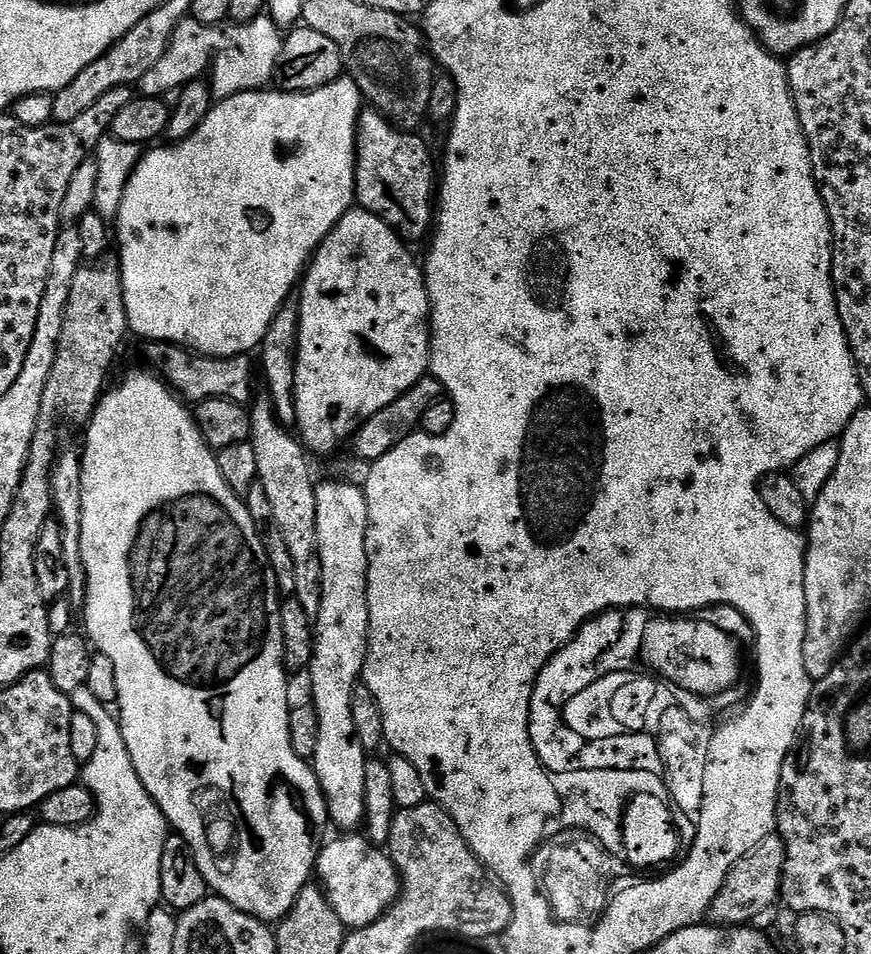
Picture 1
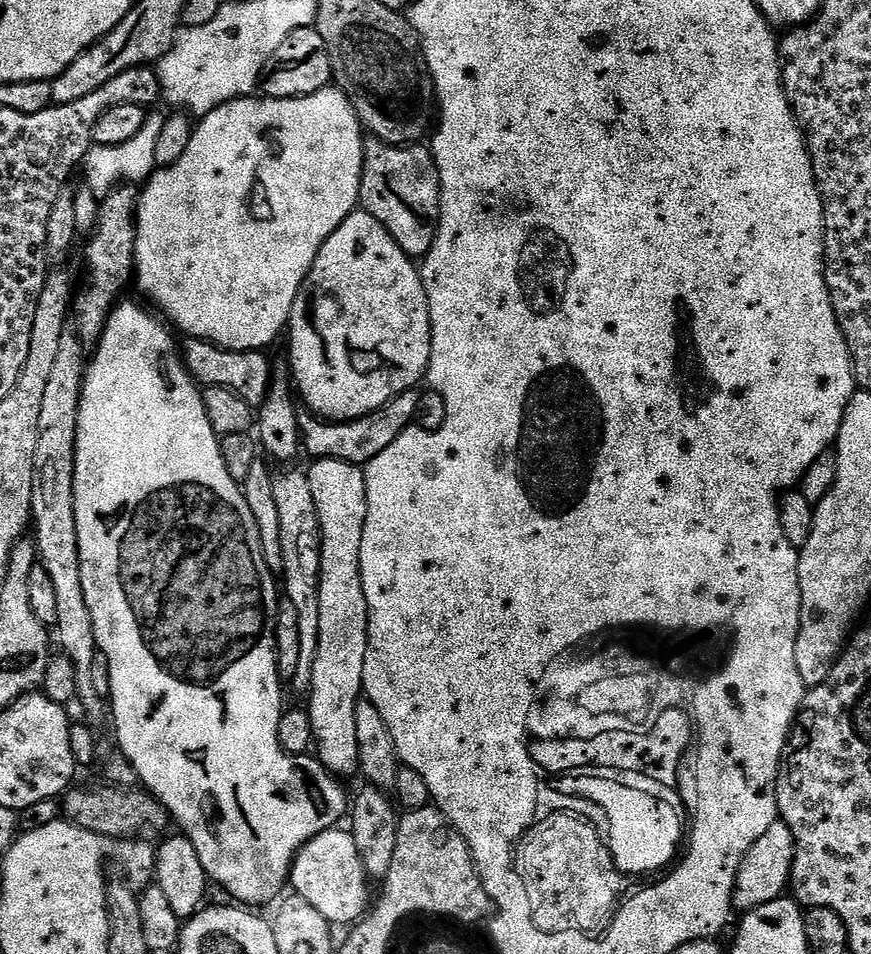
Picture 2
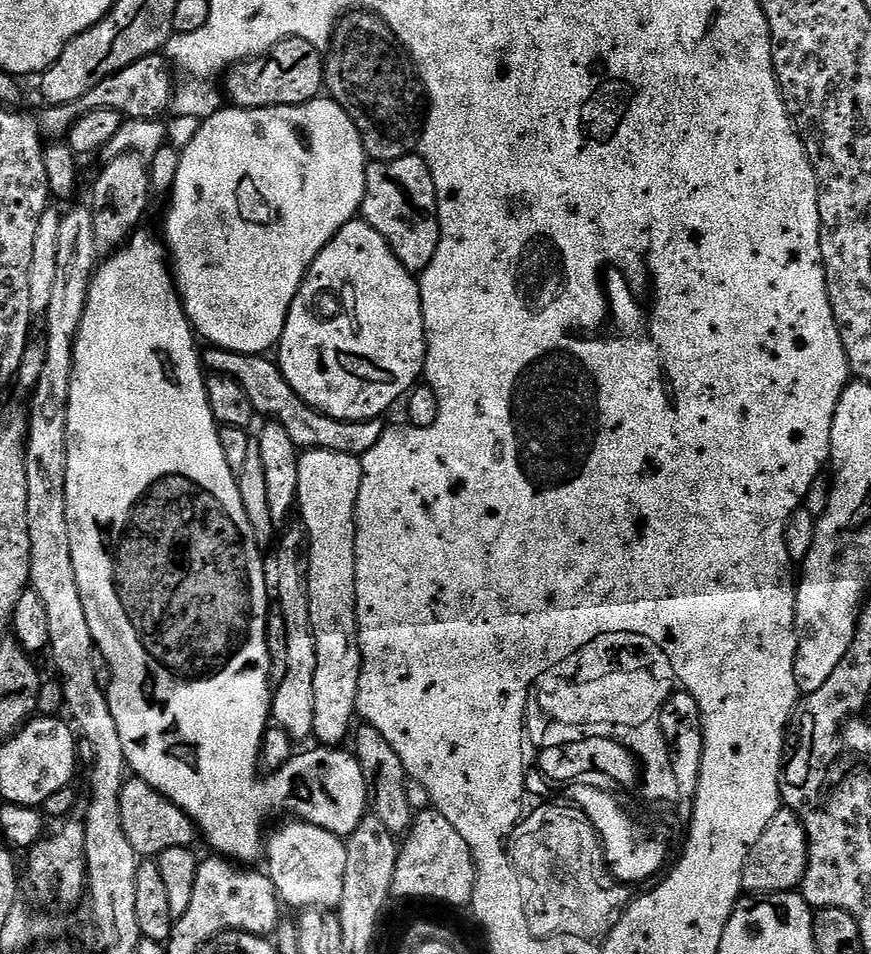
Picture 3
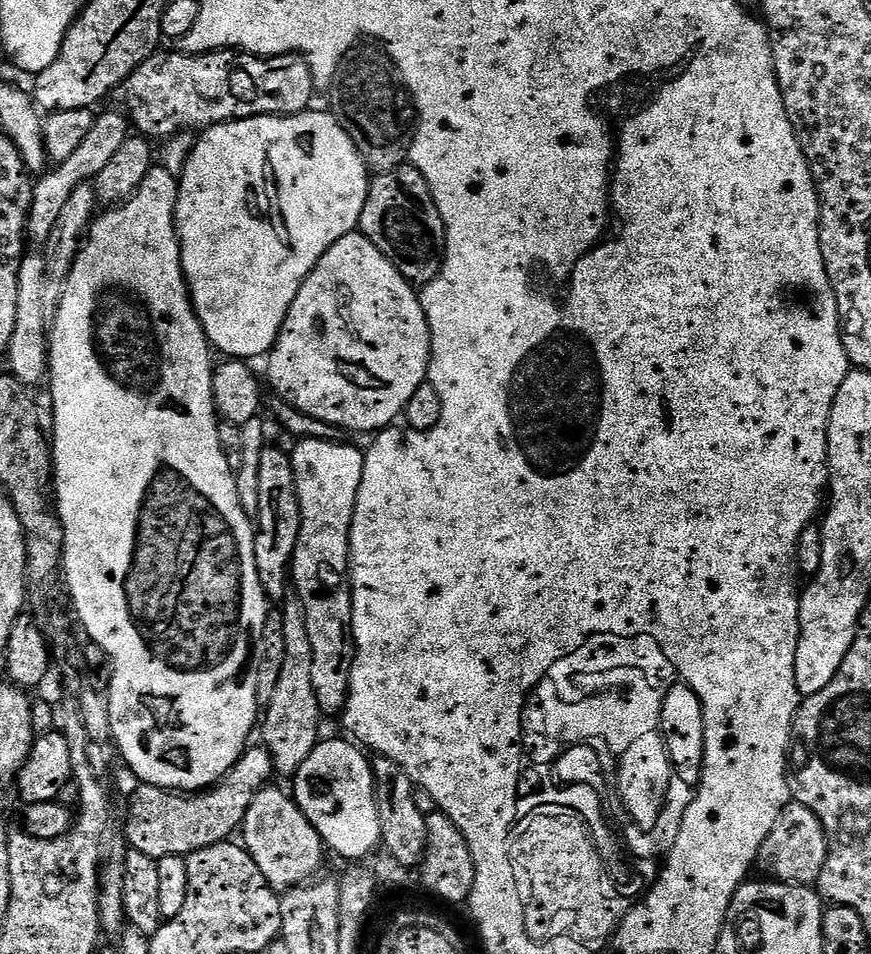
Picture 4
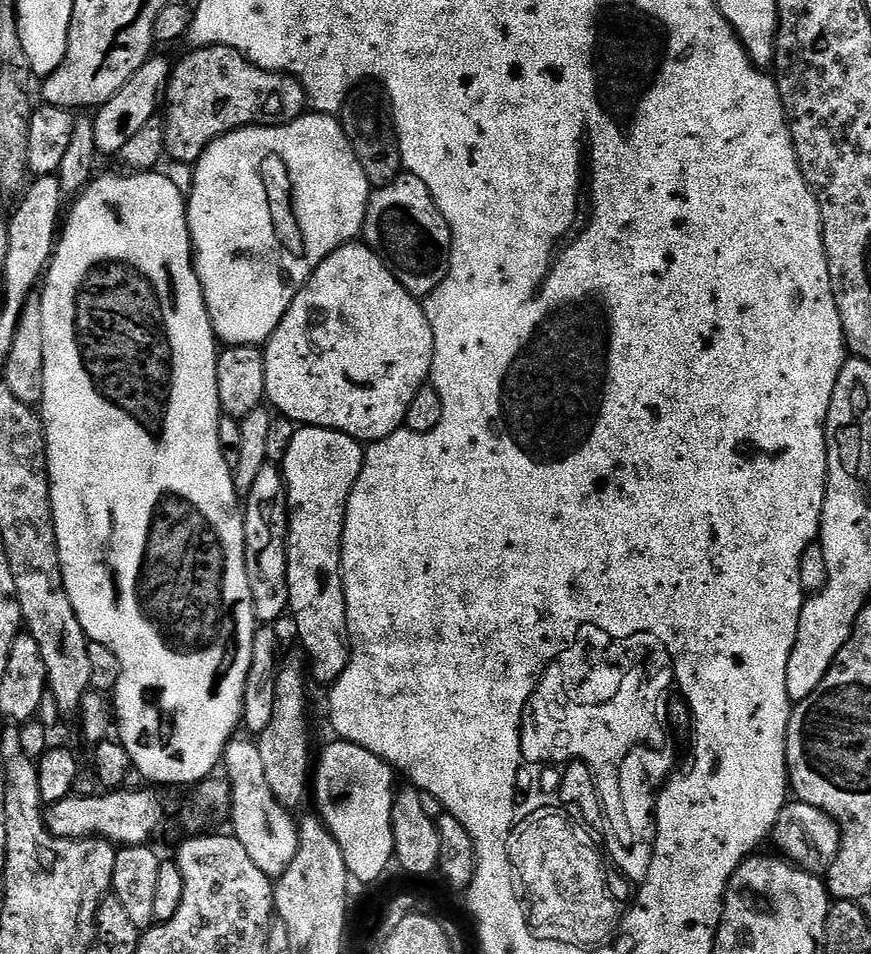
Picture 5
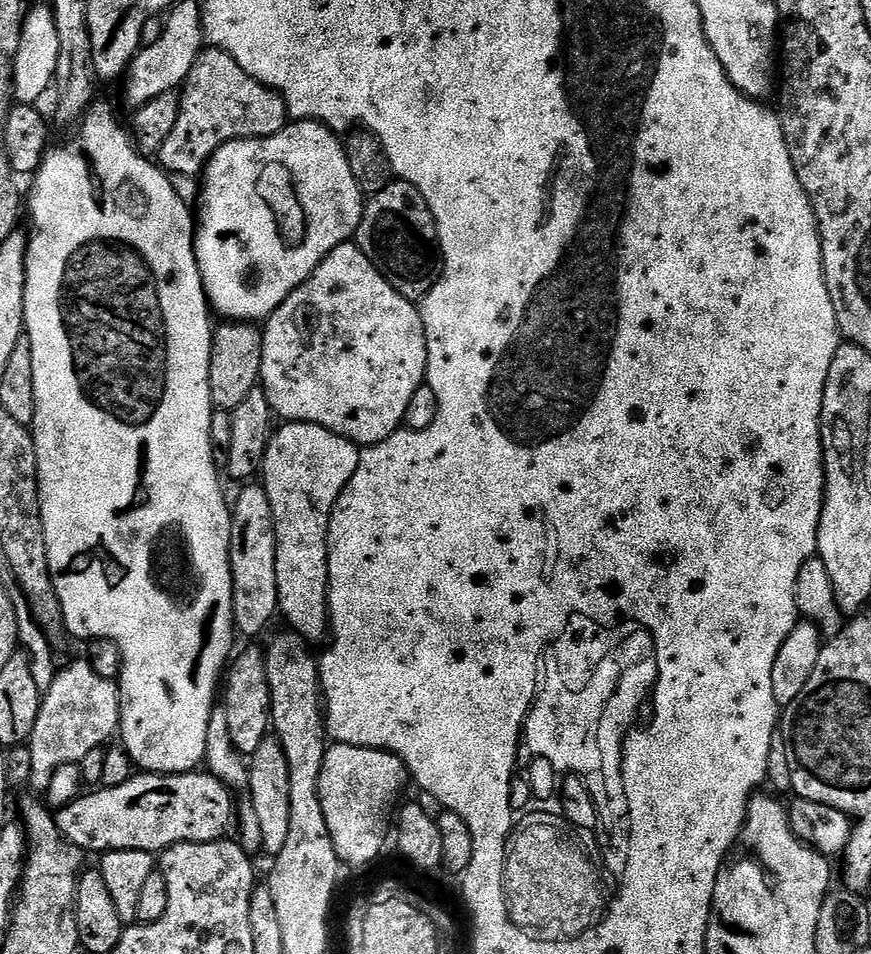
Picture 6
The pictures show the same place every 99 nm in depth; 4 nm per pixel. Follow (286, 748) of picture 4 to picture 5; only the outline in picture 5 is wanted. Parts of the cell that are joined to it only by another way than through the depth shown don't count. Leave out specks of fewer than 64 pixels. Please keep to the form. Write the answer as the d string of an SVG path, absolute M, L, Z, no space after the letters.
M299 651L296 652L279 661L274 686L274 714L271 715L266 730L258 733L266 786L270 786L276 801L289 810L296 810L304 800L304 791L307 788L309 791L310 788L308 724L304 721L304 691L307 690L309 681L306 679L305 657Z

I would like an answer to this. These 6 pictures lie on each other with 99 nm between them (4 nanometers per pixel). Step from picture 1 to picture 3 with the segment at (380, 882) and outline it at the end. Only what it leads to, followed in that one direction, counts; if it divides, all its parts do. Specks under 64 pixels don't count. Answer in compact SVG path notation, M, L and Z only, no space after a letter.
M288 823L292 824L278 829L273 836L271 833L266 840L266 872L272 877L277 896L285 905L293 904L296 910L339 909L348 862L347 843L337 833L328 832L313 824Z

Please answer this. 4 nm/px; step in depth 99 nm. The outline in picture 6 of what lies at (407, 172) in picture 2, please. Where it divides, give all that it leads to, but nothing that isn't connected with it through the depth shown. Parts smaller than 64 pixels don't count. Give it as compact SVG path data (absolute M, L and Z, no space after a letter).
M402 179L387 184L365 203L355 243L402 295L422 298L442 278L444 255L434 214L413 184Z

